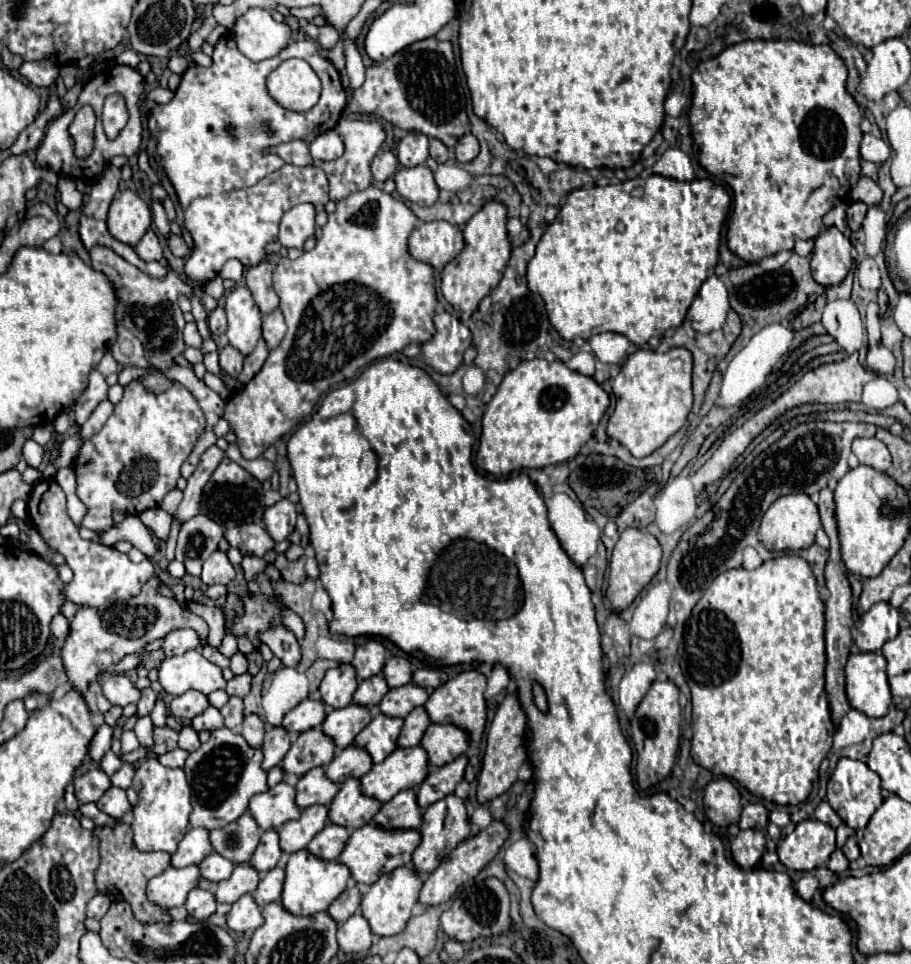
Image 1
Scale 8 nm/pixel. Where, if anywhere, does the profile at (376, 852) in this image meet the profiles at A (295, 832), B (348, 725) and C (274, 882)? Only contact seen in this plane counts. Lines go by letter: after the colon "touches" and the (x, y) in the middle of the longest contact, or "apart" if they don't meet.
A: apart
B: apart
C: apart

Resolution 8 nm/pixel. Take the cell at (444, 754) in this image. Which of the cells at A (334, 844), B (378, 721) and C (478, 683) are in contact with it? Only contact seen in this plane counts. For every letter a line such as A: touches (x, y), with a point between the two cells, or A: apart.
A: apart
B: apart
C: touches (455, 725)

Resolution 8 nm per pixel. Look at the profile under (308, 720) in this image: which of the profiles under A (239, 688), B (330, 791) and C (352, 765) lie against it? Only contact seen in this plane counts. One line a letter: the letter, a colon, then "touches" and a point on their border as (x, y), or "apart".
A: apart
B: apart
C: apart

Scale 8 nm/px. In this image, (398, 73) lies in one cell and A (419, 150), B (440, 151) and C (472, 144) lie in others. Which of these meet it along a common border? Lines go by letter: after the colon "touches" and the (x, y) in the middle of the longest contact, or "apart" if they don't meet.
A: touches (418, 132)
B: touches (444, 144)
C: touches (458, 141)

